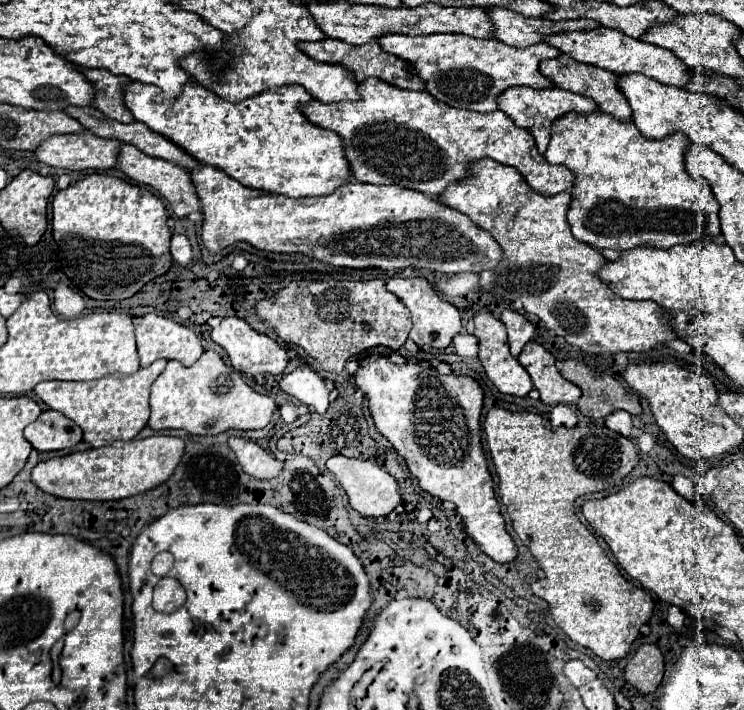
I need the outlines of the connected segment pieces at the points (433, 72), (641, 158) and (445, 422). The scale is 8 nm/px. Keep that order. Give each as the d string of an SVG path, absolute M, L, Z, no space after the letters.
M388 35L380 37L380 47L396 57L402 57L410 61L416 69L416 73L426 81L426 91L440 99L442 103L448 103L458 109L470 109L470 111L496 111L498 109L498 97L510 87L534 87L534 89L548 89L552 87L552 81L544 77L538 69L538 65L546 59L556 59L560 51L548 43L538 43L526 49L510 47L498 39L474 39L470 35L418 35L418 37L404 37L404 35Z
M568 113L560 119L556 119L552 123L552 139L550 145L544 153L548 163L562 163L566 165L574 175L576 175L576 183L572 189L572 207L568 211L568 223L572 229L572 235L576 235L580 241L594 245L596 249L618 249L618 251L628 251L634 247L656 247L656 249L670 249L674 245L690 245L696 241L716 241L722 243L722 231L720 231L720 217L718 217L718 201L714 199L710 185L702 179L694 179L688 171L686 171L686 153L688 153L690 141L688 137L674 133L672 137L666 137L664 141L652 141L640 135L640 131L636 129L634 123L624 123L624 121L616 121L612 115L606 113L592 113L592 115L578 115L578 113Z
M380 357L366 365L360 365L352 375L354 383L366 393L370 413L376 431L386 437L400 457L404 457L410 473L418 479L420 487L430 495L452 501L464 521L464 531L474 539L474 543L498 563L510 563L516 557L516 545L506 531L504 517L494 493L494 481L490 477L482 441L480 441L480 411L482 411L482 389L472 377L440 375L430 363L392 363L388 357Z

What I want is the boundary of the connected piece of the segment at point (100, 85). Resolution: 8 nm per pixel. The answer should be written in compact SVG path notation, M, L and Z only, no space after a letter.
M82 69L84 75L94 83L96 97L94 107L98 107L106 117L116 119L120 123L132 123L134 115L124 105L124 85L130 83L124 75L108 73L106 69Z

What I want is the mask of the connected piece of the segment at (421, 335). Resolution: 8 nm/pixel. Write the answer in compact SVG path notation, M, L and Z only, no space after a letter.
M392 277L386 283L386 287L388 287L388 291L396 293L400 297L400 301L410 309L410 313L412 313L410 337L416 345L420 345L420 347L430 345L434 349L446 349L450 345L452 337L460 333L462 323L460 323L458 309L452 303L448 303L446 299L442 299L428 279L424 279L424 277L410 277L410 279Z

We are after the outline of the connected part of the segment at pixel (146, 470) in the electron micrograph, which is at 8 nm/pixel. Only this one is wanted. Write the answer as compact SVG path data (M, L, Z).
M152 435L146 439L132 439L128 443L114 441L98 449L78 451L64 457L40 461L32 469L32 481L42 491L62 499L114 501L144 493L164 483L174 473L182 453L184 441L172 435Z

